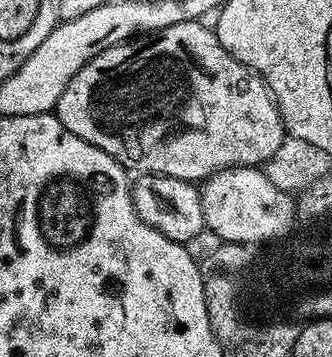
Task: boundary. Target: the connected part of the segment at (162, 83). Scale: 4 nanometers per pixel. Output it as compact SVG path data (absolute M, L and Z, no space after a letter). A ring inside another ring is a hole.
M194 20L176 22L170 26L163 27L152 36L142 37L140 40L121 42L118 46L107 48L99 52L89 62L85 62L73 79L63 88L63 94L59 96L55 113L59 121L75 136L87 140L95 148L107 152L111 157L125 167L129 172L140 172L141 174L162 174L178 178L184 182L196 183L204 180L216 170L226 170L229 166L256 166L260 167L269 158L278 152L281 142L286 141L287 131L281 125L281 114L277 111L277 103L273 101L273 95L269 93L260 77L254 75L249 67L244 66L239 60L235 60L232 54L227 53L223 44L219 44L216 33L205 26L200 26Z

